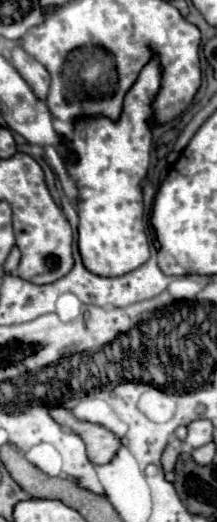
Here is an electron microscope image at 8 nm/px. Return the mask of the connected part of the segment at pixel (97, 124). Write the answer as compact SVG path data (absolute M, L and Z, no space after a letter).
M152 60L146 64L142 74L138 76L134 88L126 94L124 100L124 112L118 122L106 120L106 118L94 118L94 120L80 120L74 130L74 138L66 140L68 148L78 154L78 162L66 160L66 170L70 172L72 178L76 174L82 178L78 184L80 188L80 198L78 198L78 214L80 214L80 224L78 224L78 248L82 254L82 260L86 268L98 276L122 276L126 272L132 272L134 268L142 266L150 258L150 248L148 248L148 238L144 234L144 224L142 224L142 190L140 180L146 176L148 162L150 162L150 146L152 146L152 128L148 124L152 116L152 98L160 88L160 64L158 60Z

